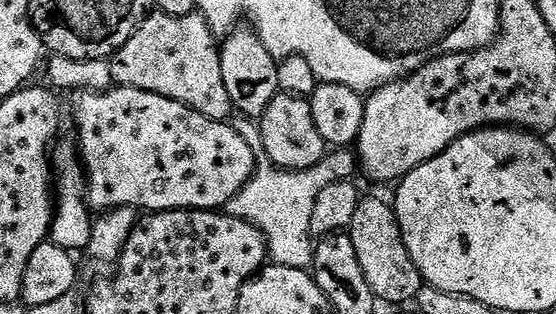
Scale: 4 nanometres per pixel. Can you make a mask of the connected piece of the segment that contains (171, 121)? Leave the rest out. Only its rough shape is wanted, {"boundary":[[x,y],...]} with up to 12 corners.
{"boundary":[[136,88],[80,91],[95,210],[219,210],[257,152]]}

